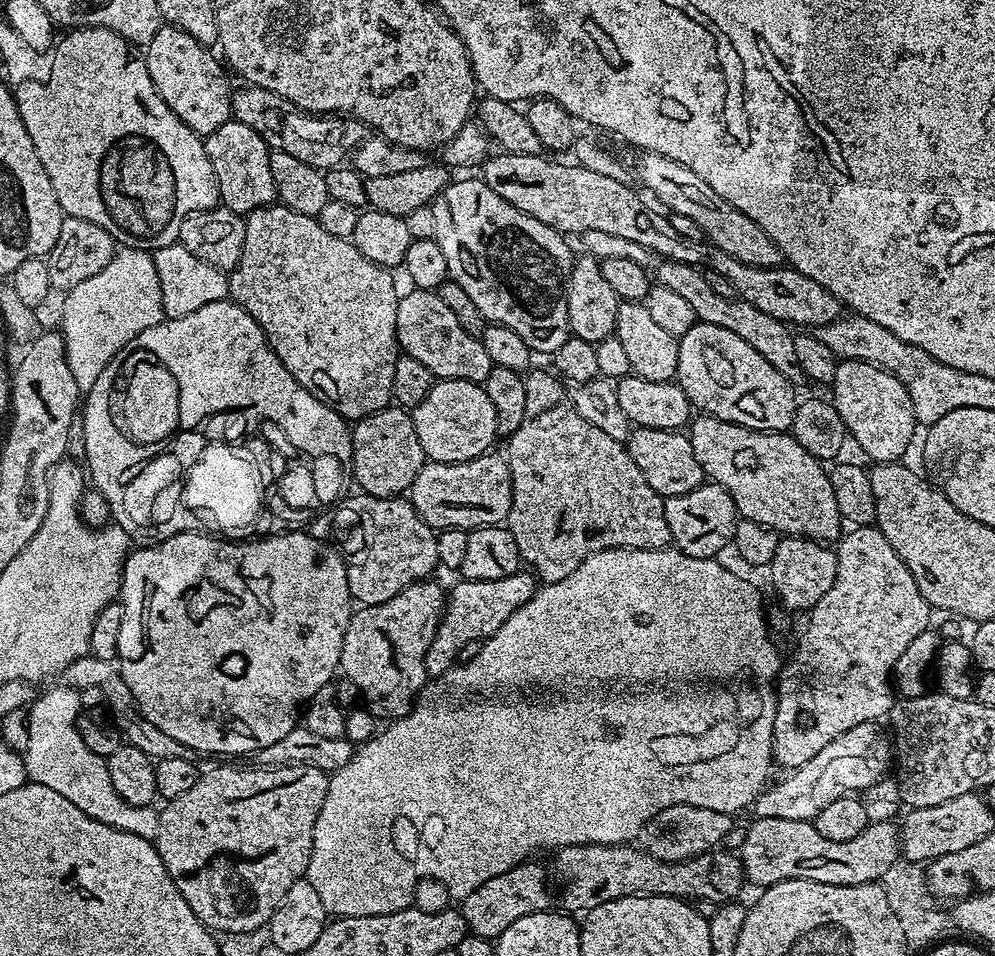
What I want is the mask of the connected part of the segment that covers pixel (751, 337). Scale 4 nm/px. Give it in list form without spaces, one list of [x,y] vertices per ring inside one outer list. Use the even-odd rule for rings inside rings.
[[[671,258],[663,262],[665,264],[658,265],[656,272],[654,268],[655,283],[666,290],[674,290],[674,294],[680,295],[685,302],[690,302],[699,323],[722,326],[722,330],[738,334],[742,342],[754,346],[754,350],[758,350],[758,354],[762,354],[762,358],[766,358],[766,362],[770,362],[770,366],[774,366],[774,370],[778,370],[778,374],[792,381],[793,385],[800,386],[800,383],[805,383],[804,371],[802,366],[798,366],[798,358],[794,351],[794,332],[787,323],[771,317],[748,301],[739,298],[727,300],[714,294],[699,267],[673,261]]]

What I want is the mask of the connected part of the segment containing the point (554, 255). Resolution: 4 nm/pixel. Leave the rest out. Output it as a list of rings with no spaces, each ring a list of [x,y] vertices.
[[[480,178],[453,179],[430,207],[438,221],[434,238],[442,246],[449,277],[470,294],[485,321],[514,330],[533,353],[556,353],[570,335],[566,285],[574,252],[568,249],[567,239],[510,206]]]

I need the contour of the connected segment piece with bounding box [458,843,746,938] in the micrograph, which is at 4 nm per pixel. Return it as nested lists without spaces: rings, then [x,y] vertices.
[[[631,843],[575,844],[569,848],[561,848],[555,853],[556,872],[564,879],[560,892],[556,889],[556,884],[552,881],[546,865],[525,862],[506,870],[506,874],[498,874],[498,878],[489,878],[488,881],[482,882],[478,890],[470,890],[470,894],[459,901],[458,910],[466,918],[471,935],[495,938],[502,934],[502,930],[506,930],[506,926],[518,922],[518,918],[526,918],[526,914],[535,912],[547,912],[560,904],[564,904],[560,906],[568,914],[583,914],[602,902],[614,902],[618,898],[630,898],[631,896],[673,896],[689,902],[709,900],[719,906],[735,901],[739,897],[736,895],[739,894],[740,887],[746,884],[744,863],[740,861],[735,851],[713,850],[700,853],[686,861],[660,861],[643,847],[640,847],[641,849],[632,847],[636,846]]]

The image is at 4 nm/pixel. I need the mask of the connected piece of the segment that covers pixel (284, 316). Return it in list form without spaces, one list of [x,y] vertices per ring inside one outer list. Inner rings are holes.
[[[279,202],[247,213],[244,225],[246,242],[238,266],[229,275],[228,291],[231,299],[258,322],[282,366],[286,366],[314,398],[335,408],[336,413],[349,422],[389,407],[393,403],[394,366],[398,355],[398,291],[392,281],[393,273],[370,262],[351,240],[334,238],[334,234],[322,230],[317,217],[298,214]]]

